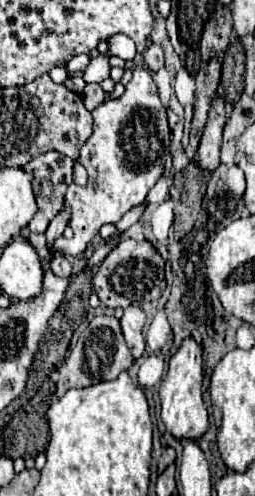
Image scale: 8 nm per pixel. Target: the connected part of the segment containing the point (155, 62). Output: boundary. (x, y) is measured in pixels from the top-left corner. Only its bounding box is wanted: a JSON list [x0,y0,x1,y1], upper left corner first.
[145,45,163,71]

